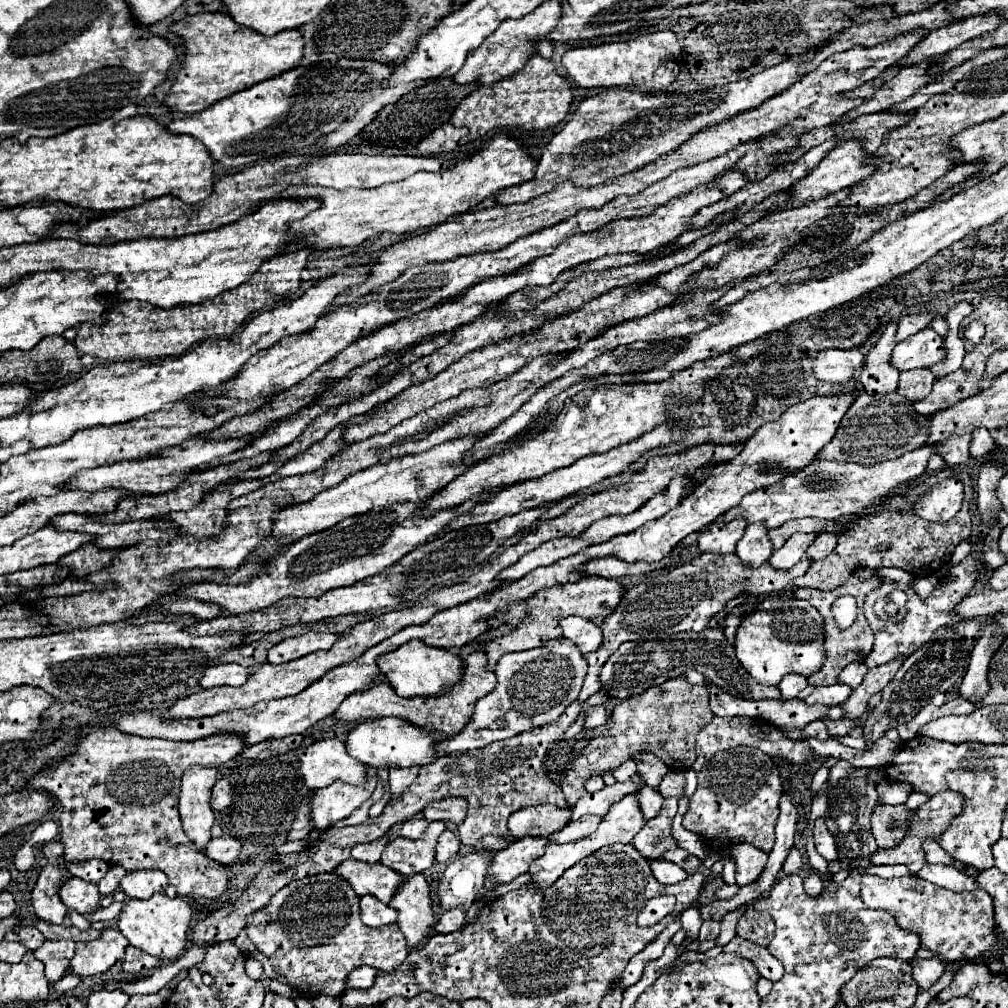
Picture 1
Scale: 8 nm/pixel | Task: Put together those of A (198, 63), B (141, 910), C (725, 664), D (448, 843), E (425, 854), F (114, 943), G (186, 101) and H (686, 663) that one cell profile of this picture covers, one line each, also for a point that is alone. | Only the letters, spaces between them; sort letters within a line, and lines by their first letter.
A G
B
C H
D
E
F

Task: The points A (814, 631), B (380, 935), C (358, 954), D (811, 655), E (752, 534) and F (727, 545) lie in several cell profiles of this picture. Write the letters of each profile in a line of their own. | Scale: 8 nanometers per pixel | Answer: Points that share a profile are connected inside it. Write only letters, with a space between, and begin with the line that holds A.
A D
B C
E
F

